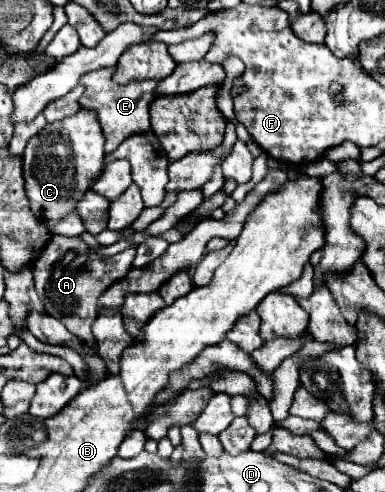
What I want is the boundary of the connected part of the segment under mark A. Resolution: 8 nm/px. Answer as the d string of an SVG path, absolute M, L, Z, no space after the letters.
M53 236L53 240L43 248L37 262L33 264L35 288L41 296L45 312L57 316L63 324L67 324L69 332L73 332L85 346L95 350L91 326L97 318L97 300L113 282L125 278L133 266L133 258L135 252L129 250L103 258L93 254L79 236Z

